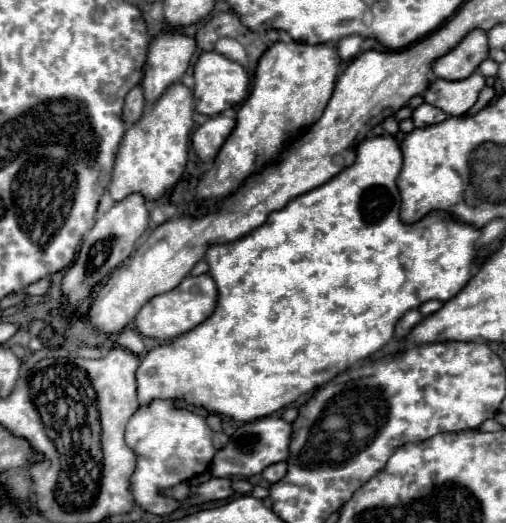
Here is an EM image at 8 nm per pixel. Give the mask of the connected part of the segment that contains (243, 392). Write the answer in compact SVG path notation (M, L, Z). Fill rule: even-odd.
M390 134L374 136L362 140L362 144L356 146L356 160L350 168L344 168L338 176L330 178L326 184L296 196L290 200L282 210L276 210L268 216L268 220L252 230L250 234L228 242L228 244L216 244L210 246L206 252L206 262L210 266L210 276L214 278L218 286L218 304L214 314L196 326L194 330L174 338L170 344L162 344L154 350L150 350L142 360L136 370L136 384L138 384L138 402L148 404L154 398L168 398L168 400L186 400L196 406L204 406L208 412L224 414L228 418L234 418L238 422L250 422L258 420L270 414L276 414L278 410L286 408L288 404L296 402L300 396L306 396L310 390L314 392L316 386L324 386L330 382L336 374L370 360L376 352L380 352L394 336L394 324L414 308L420 308L428 300L440 300L446 302L454 298L466 282L472 278L472 264L476 258L476 242L480 238L480 228L472 224L458 222L444 210L434 210L428 212L422 220L414 224L406 224L400 220L400 194L396 188L396 176L402 168L402 152L398 146L398 140Z

